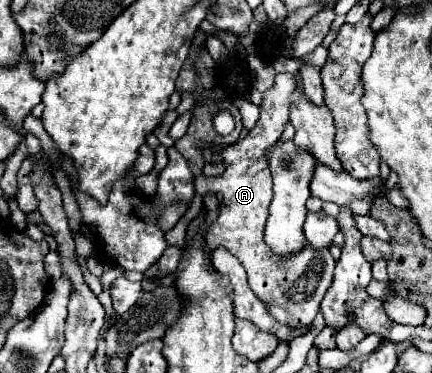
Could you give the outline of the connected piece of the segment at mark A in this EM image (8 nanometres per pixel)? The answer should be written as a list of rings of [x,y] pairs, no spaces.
[[[277,74],[273,88],[263,92],[263,100],[259,104],[261,114],[257,124],[249,130],[249,134],[243,140],[221,150],[219,156],[223,158],[225,172],[217,178],[196,177],[195,189],[202,197],[207,193],[223,194],[219,214],[205,234],[209,250],[225,248],[235,258],[239,258],[247,272],[249,288],[263,302],[263,306],[267,306],[269,314],[273,314],[273,318],[285,326],[299,328],[309,326],[315,314],[319,312],[319,304],[333,280],[335,260],[329,250],[313,250],[311,246],[305,246],[301,254],[293,254],[293,258],[285,258],[285,262],[281,262],[281,258],[273,258],[273,250],[269,250],[269,246],[263,240],[267,208],[273,196],[273,182],[265,152],[271,144],[275,144],[281,138],[281,132],[289,122],[291,94],[293,74]]]

